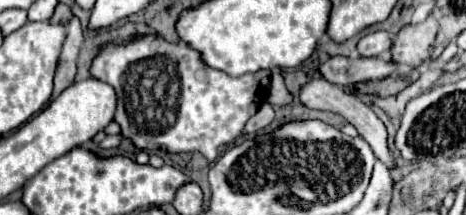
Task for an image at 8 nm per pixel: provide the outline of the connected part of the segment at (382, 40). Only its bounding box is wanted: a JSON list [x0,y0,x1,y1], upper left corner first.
[357,31,391,57]

